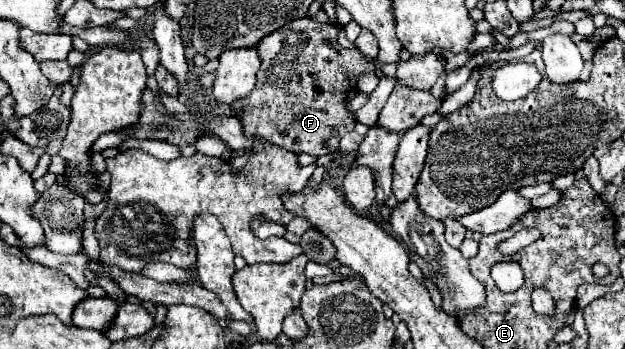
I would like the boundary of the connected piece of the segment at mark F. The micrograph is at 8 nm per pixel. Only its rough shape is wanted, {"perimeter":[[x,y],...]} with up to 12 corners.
{"perimeter":[[299,18],[259,40],[229,106],[245,136],[313,158],[355,124],[375,62]]}

